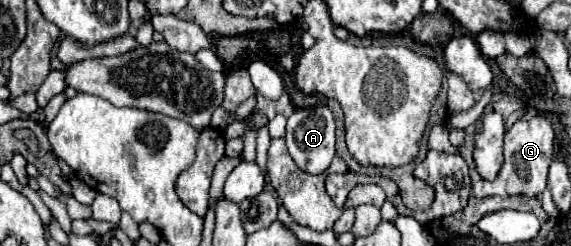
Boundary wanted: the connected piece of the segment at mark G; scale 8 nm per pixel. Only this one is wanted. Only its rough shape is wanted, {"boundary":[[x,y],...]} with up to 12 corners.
{"boundary":[[542,115],[504,137],[504,167],[472,185],[474,197],[546,187],[555,134]]}

